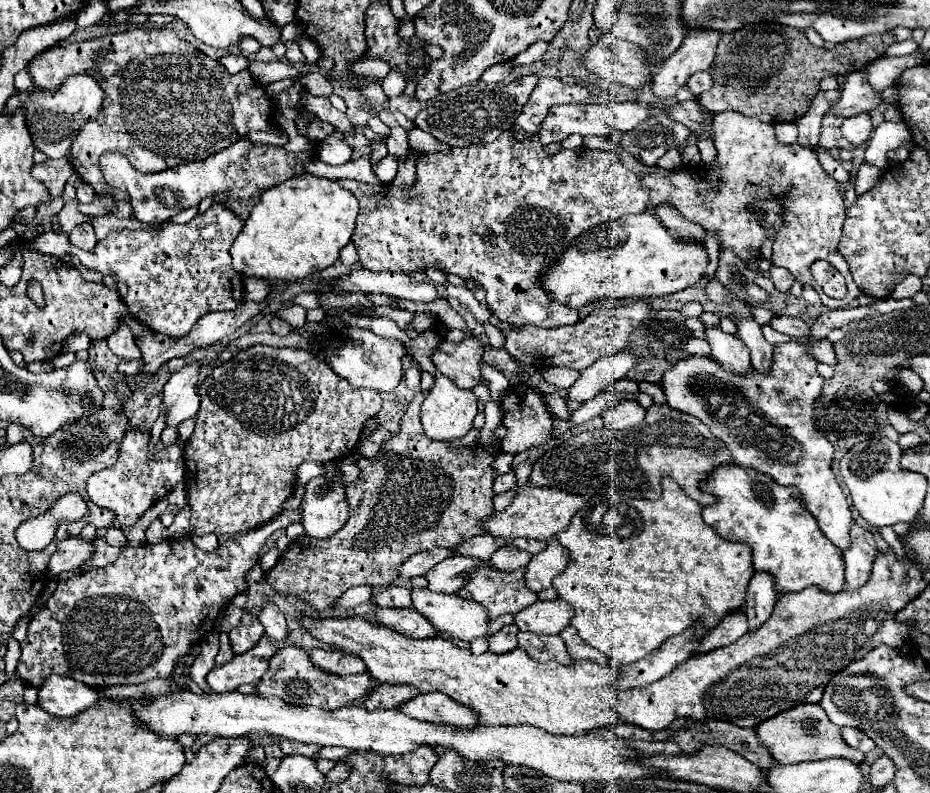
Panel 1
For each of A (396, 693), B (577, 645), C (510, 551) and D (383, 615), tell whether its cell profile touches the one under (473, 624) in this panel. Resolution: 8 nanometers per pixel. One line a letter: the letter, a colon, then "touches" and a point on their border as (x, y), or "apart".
A: apart
B: apart
C: apart
D: touches (425, 618)

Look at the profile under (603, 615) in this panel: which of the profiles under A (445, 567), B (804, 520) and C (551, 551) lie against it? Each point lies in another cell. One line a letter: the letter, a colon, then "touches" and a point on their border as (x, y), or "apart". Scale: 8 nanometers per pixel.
A: apart
B: touches (726, 538)
C: touches (567, 563)

